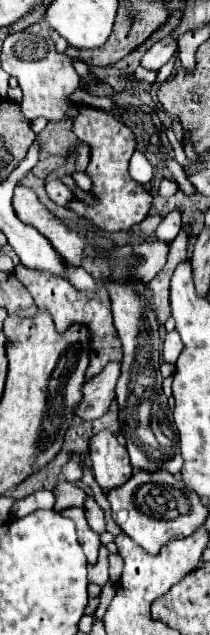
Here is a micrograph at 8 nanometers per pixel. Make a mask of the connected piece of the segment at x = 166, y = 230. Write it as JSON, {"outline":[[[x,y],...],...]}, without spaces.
{"outline":[[[173,210],[161,220],[161,224],[155,230],[155,236],[159,242],[171,244],[179,234],[179,228],[181,228],[181,210]]]}

